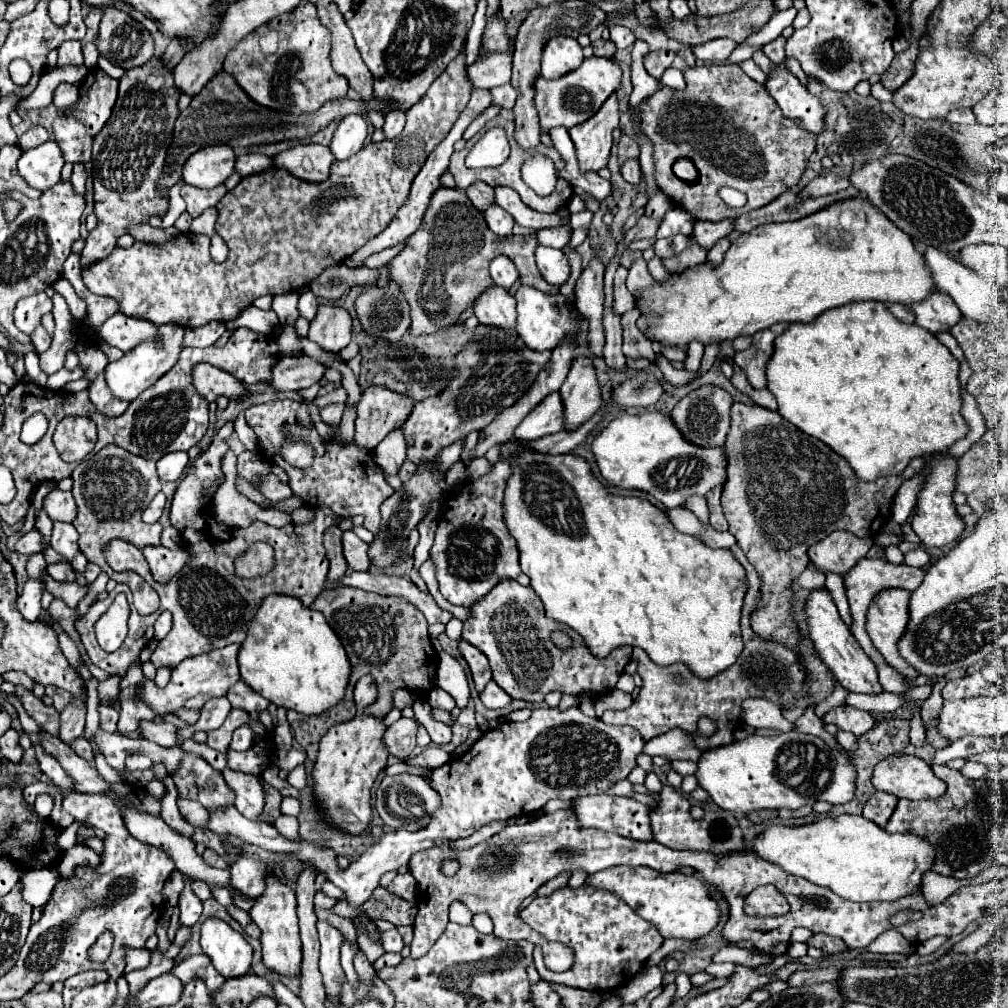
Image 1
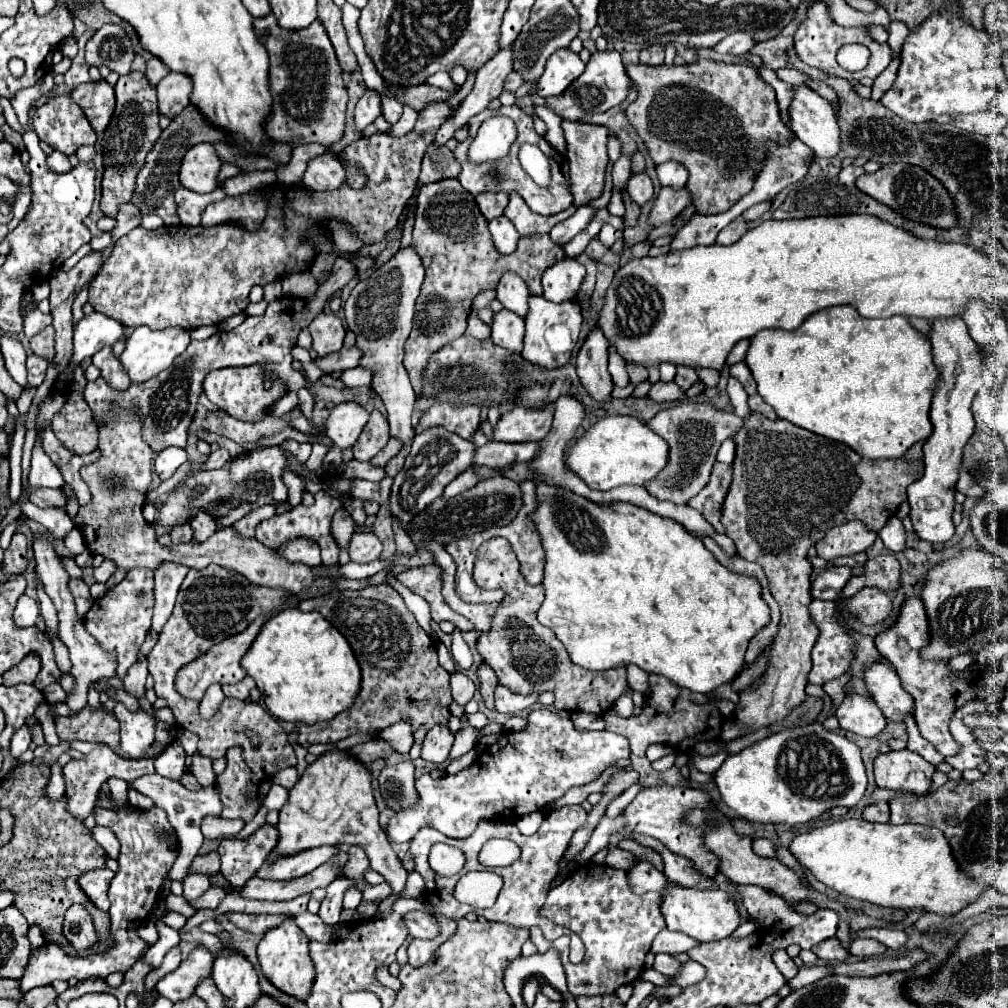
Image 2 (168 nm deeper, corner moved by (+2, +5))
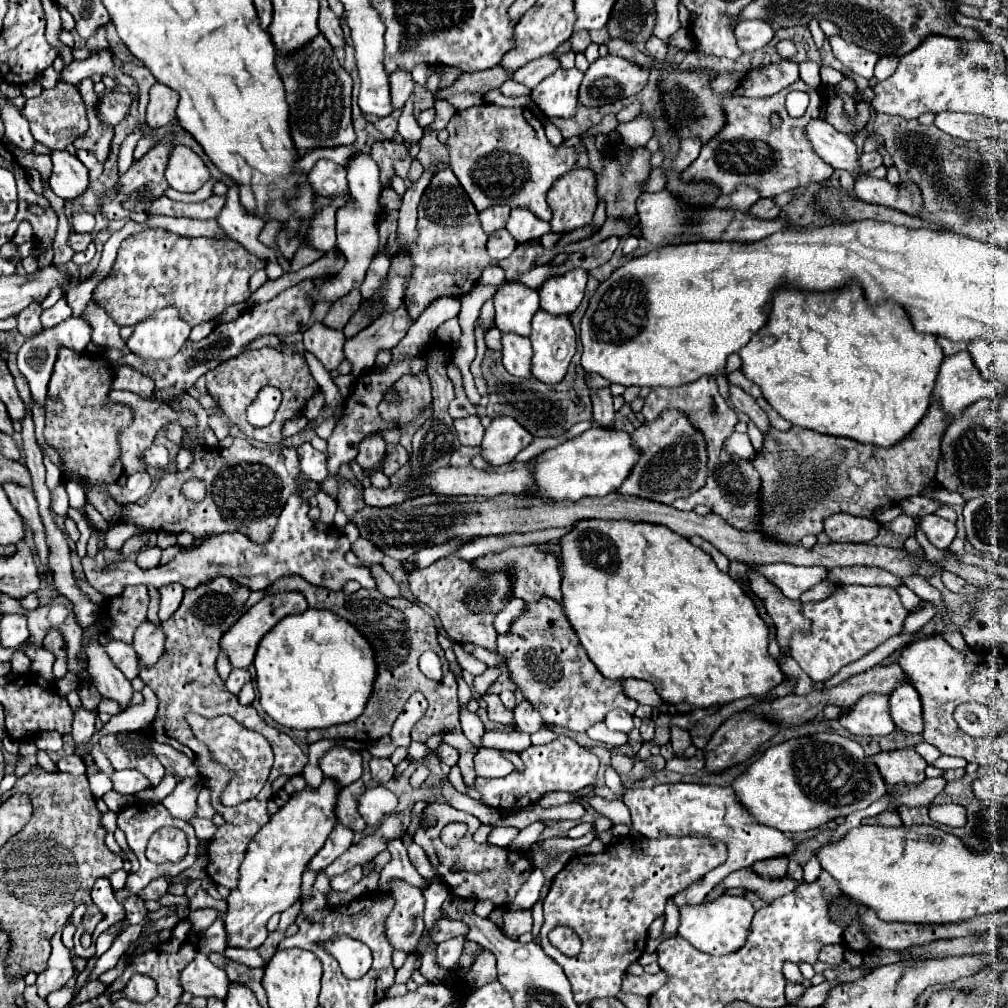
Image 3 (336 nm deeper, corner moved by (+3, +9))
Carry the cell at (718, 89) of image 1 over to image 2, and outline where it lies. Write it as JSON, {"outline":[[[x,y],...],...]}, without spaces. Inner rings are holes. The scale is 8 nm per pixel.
{"outline":[[[697,60],[685,66],[627,66],[629,78],[637,84],[637,100],[625,110],[629,124],[641,136],[647,152],[655,166],[675,160],[687,166],[689,180],[687,190],[691,192],[693,204],[699,214],[727,212],[743,194],[753,190],[761,168],[767,164],[769,142],[787,146],[793,132],[783,124],[775,92],[765,84],[755,68],[745,64],[725,64],[715,60]]]}

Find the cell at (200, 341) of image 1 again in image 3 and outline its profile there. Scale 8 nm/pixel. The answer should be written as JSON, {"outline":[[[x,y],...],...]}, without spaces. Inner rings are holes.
{"outline":[[[204,322],[204,324],[194,326],[194,328],[192,328],[192,332],[190,332],[190,340],[192,340],[192,342],[196,342],[196,340],[206,338],[206,336],[212,332],[212,328],[214,328],[214,322]]]}

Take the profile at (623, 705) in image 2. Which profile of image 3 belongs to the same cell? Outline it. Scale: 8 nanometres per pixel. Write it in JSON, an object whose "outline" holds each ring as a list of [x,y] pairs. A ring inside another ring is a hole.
{"outline":[[[612,710],[612,712],[608,712],[608,716],[606,716],[606,726],[610,728],[610,730],[614,730],[614,732],[624,732],[626,736],[632,732],[632,728],[634,728],[634,718],[630,716],[630,714],[626,714],[624,710]]]}

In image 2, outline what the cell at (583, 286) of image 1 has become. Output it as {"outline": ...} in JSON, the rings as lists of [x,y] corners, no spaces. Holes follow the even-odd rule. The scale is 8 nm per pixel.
{"outline":[[[597,324],[587,334],[577,354],[577,374],[595,400],[611,398],[611,374],[607,372],[607,348],[605,334],[597,330]]]}

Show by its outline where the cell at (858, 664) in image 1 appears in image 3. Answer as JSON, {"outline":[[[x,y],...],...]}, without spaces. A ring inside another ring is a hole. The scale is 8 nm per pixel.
{"outline":[[[902,684],[890,694],[890,714],[900,730],[922,734],[922,702],[916,688],[912,688],[910,684]]]}

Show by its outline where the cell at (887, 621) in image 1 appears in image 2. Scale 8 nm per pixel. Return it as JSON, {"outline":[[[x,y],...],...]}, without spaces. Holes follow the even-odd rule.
{"outline":[[[917,596],[905,598],[895,624],[875,636],[875,646],[877,646],[879,654],[885,656],[893,664],[895,672],[901,678],[901,684],[915,700],[913,716],[915,716],[915,722],[919,726],[921,736],[927,742],[931,742],[943,756],[953,756],[959,748],[949,734],[949,720],[951,720],[953,712],[957,708],[961,708],[971,698],[983,700],[987,704],[991,704],[993,700],[1003,700],[1003,690],[997,686],[997,680],[993,674],[981,678],[981,684],[963,682],[963,680],[951,682],[949,680],[951,670],[947,668],[947,662],[925,662],[919,658],[919,648],[923,648],[927,642],[929,642],[927,616],[925,616],[923,602]]]}

